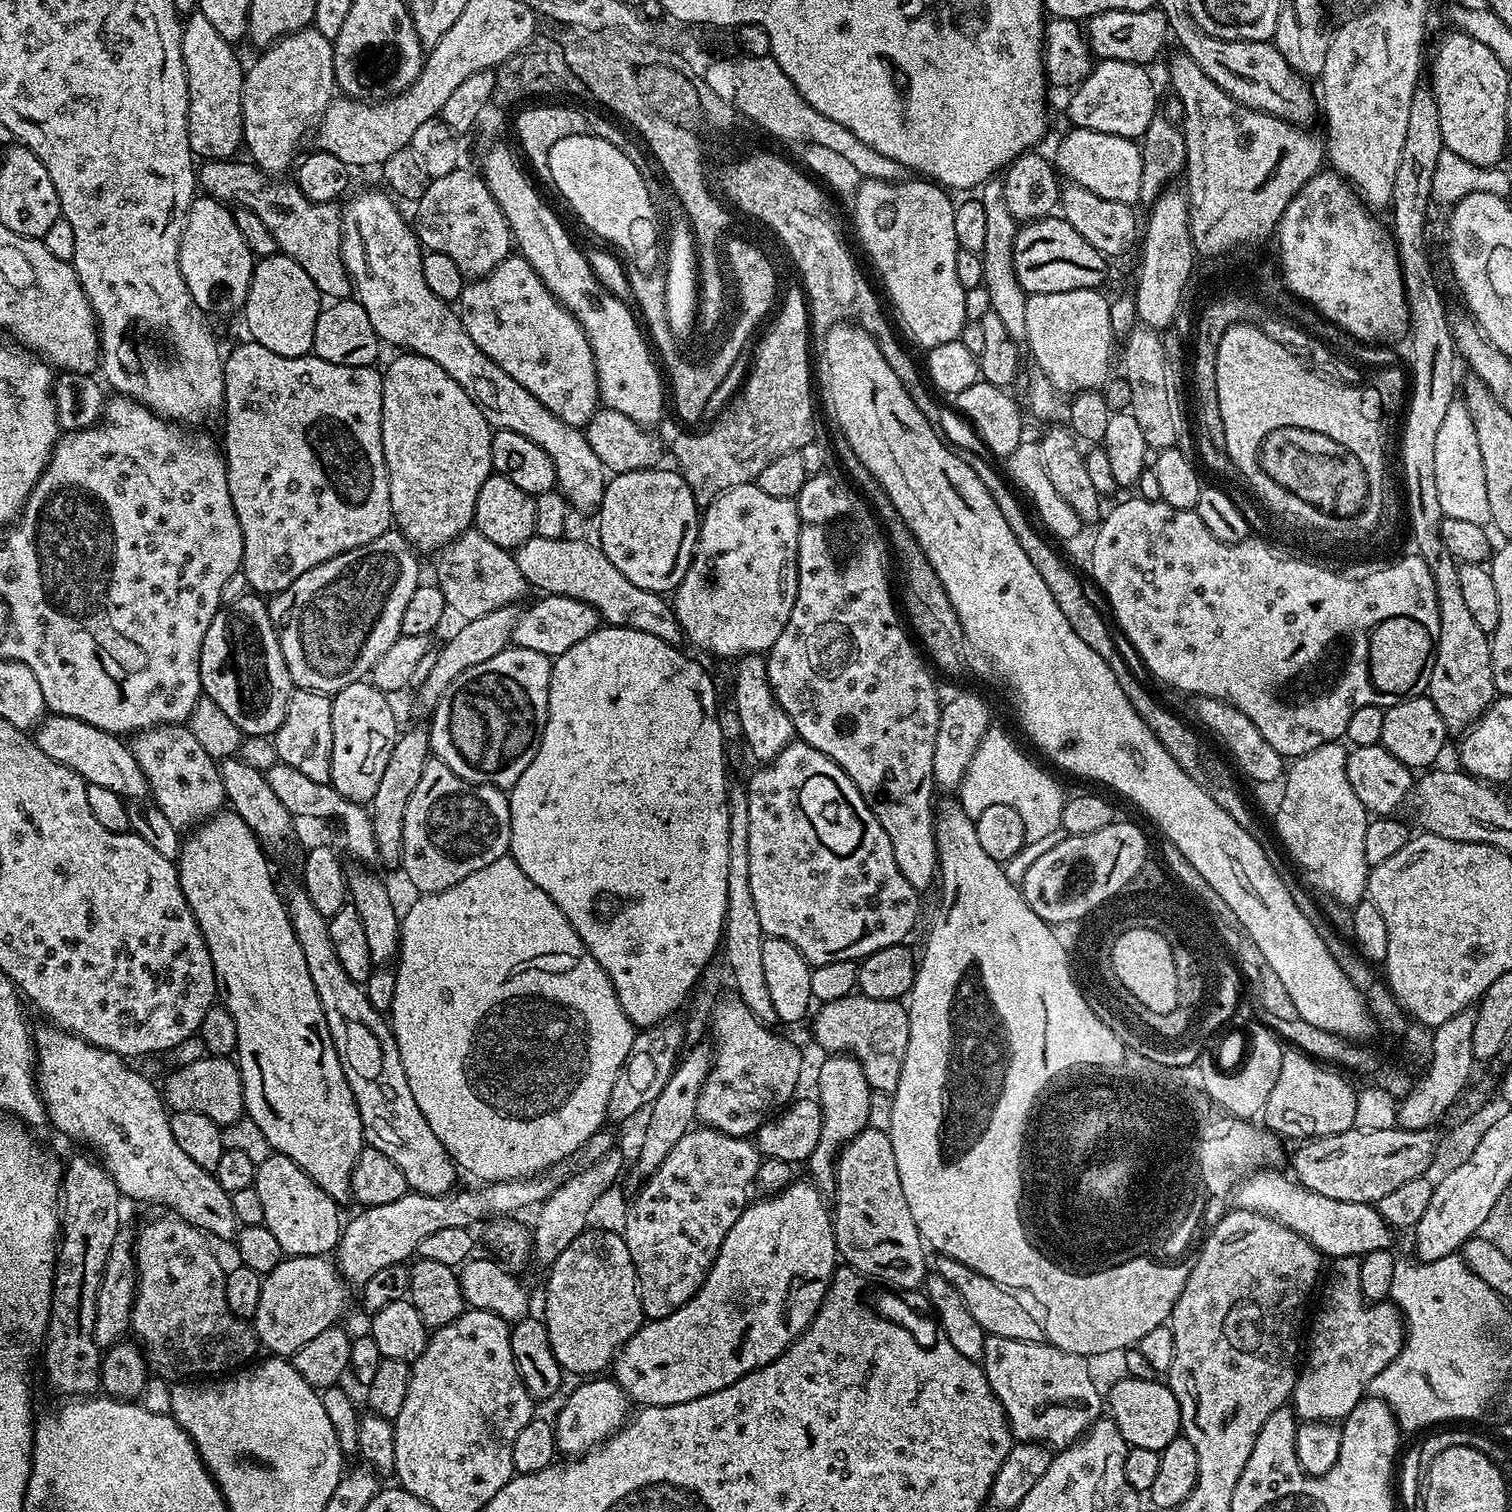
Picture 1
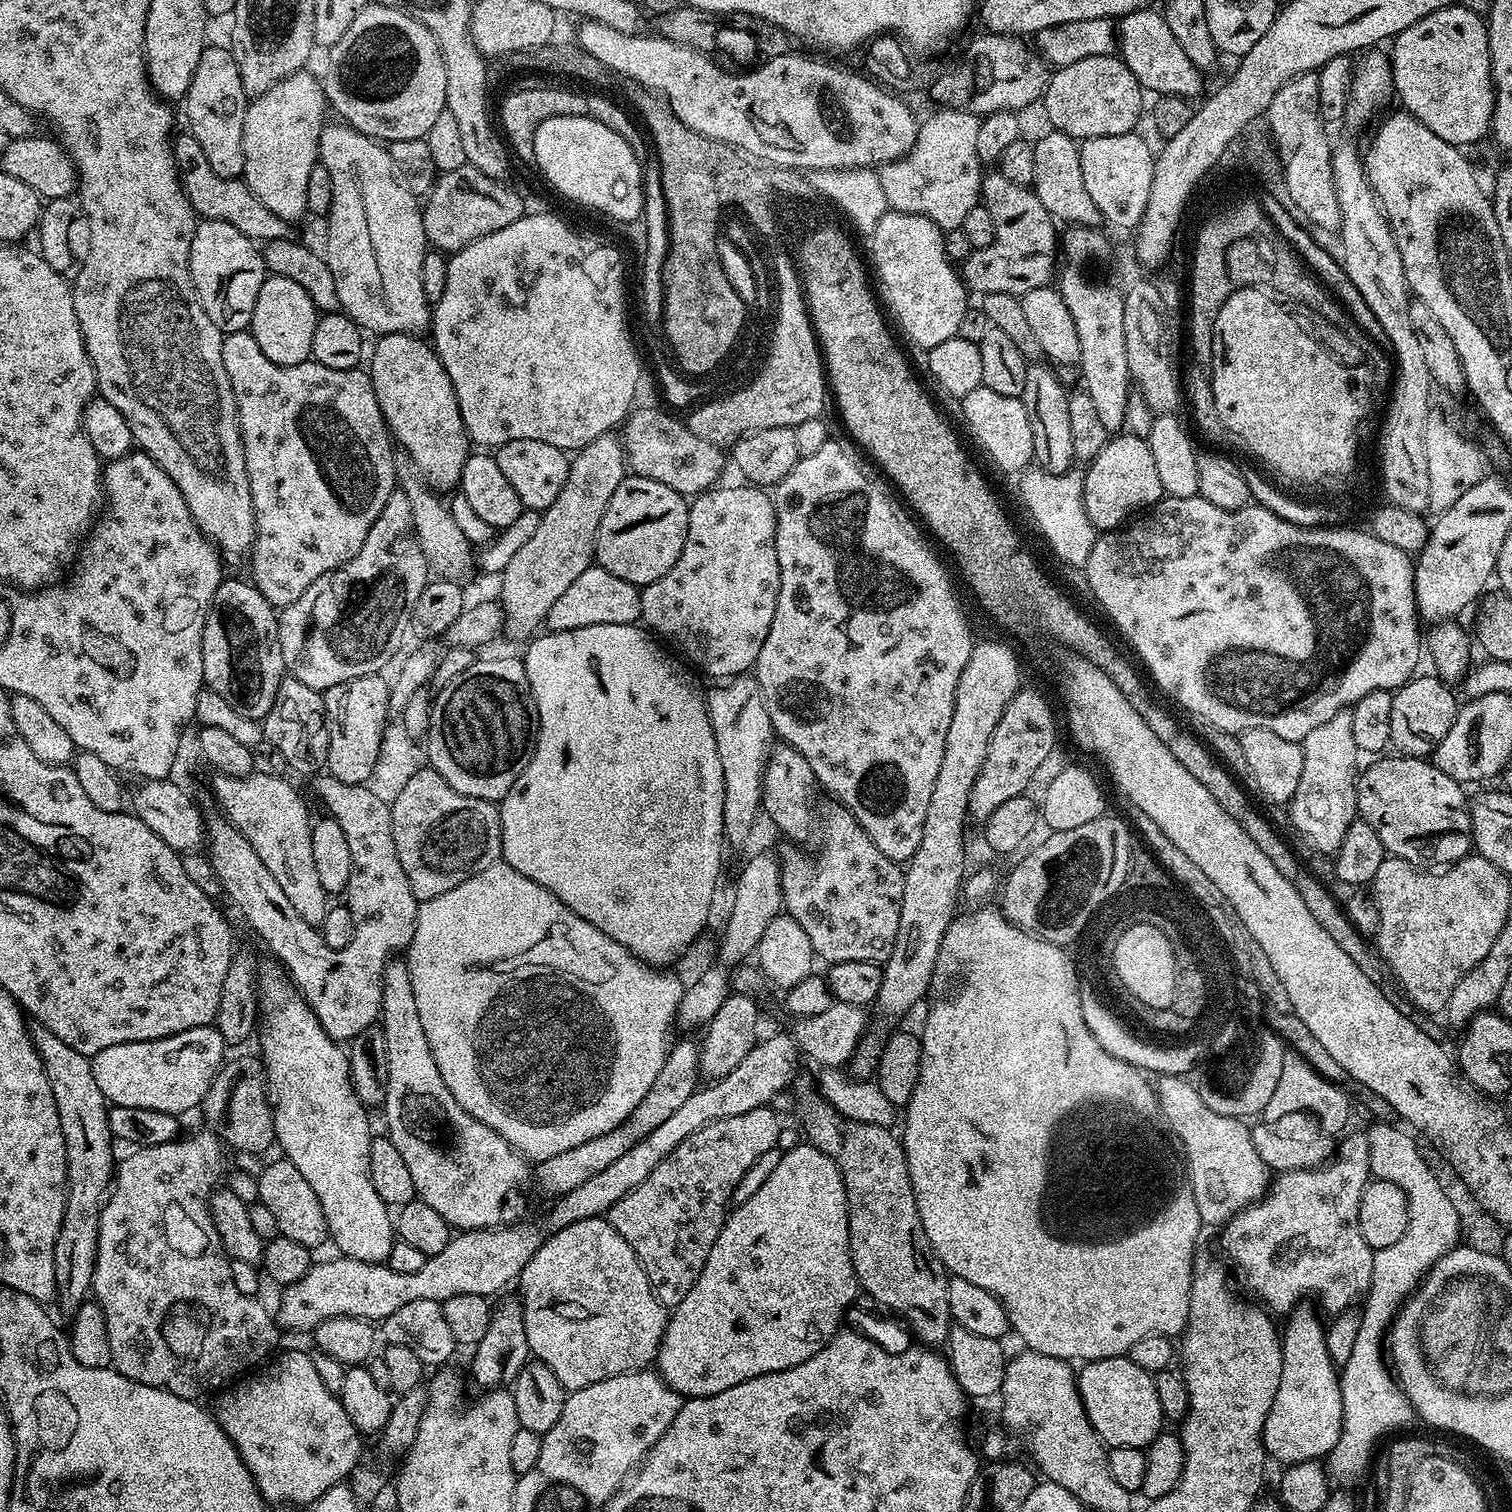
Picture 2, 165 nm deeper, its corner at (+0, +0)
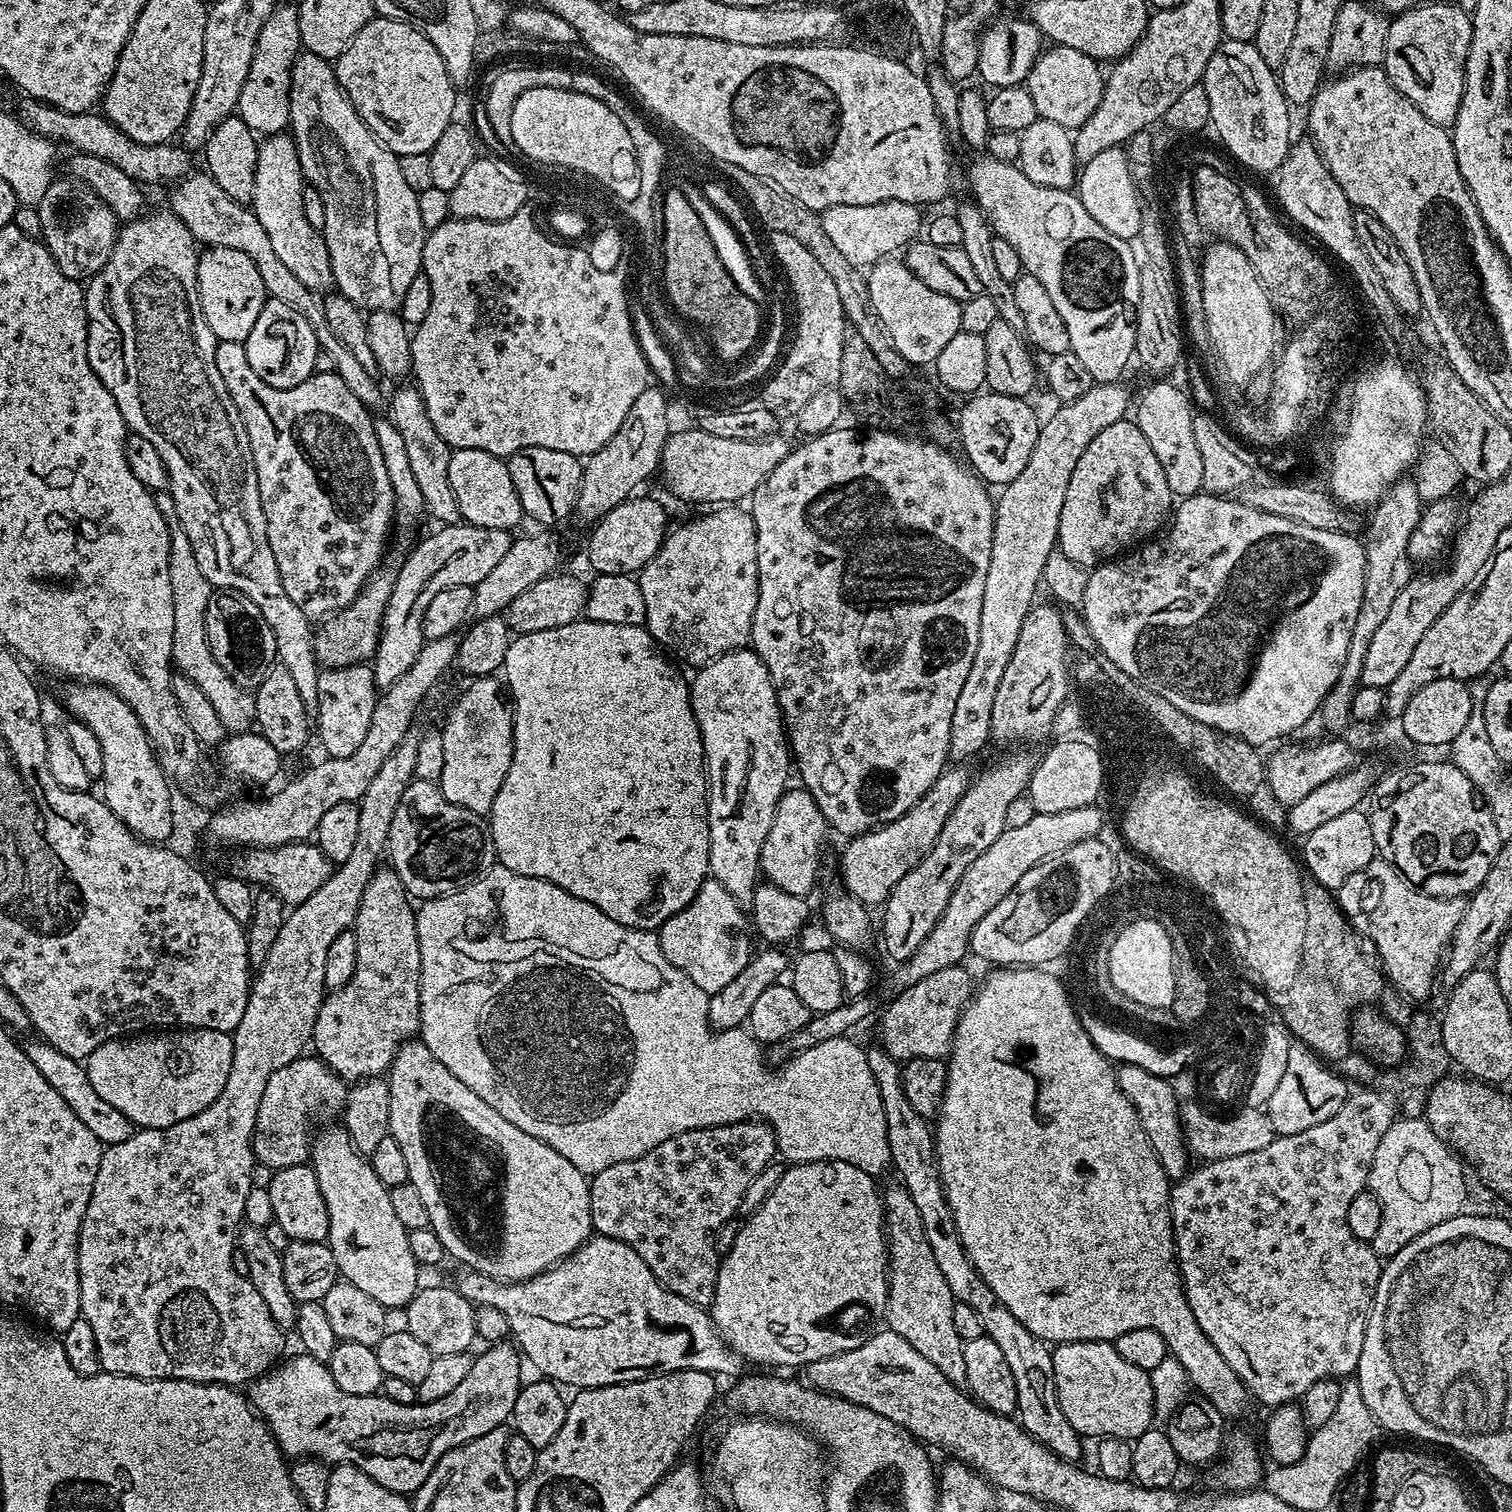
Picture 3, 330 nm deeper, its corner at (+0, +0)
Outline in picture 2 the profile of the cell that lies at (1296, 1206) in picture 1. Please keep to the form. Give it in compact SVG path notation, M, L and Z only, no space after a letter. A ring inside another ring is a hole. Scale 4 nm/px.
M1161 1075L1155 1081L1160 1115L1178 1144L1180 1139L1182 1159L1194 1190L1192 1200L1198 1202L1201 1221L1205 1225L1220 1226L1231 1220L1240 1209L1264 1195L1270 1183L1270 1170L1254 1150L1249 1125L1234 1116L1214 1114L1214 1110L1206 1106L1201 1089L1187 1084L1186 1080L1179 1075Z

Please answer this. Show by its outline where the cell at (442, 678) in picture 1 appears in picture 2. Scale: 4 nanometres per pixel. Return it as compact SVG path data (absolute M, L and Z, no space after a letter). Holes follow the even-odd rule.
M615 433L600 435L573 455L562 494L540 512L537 532L514 553L514 558L503 561L498 600L504 610L504 632L510 639L527 641L535 628L547 621L550 606L570 590L578 574L593 567L602 514L606 514L606 506L625 475L624 447Z

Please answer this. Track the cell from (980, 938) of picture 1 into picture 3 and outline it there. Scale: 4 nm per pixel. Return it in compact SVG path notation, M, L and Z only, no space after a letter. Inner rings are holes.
M996 966L984 980L984 985L973 991L972 999L964 1005L960 1013L956 1029L952 1035L952 1051L946 1057L948 1077L944 1087L944 1096L940 1100L938 1119L934 1124L936 1137L936 1161L942 1178L942 1186L946 1194L946 1202L952 1211L954 1226L958 1226L958 1238L970 1258L970 1262L978 1270L978 1274L998 1294L998 1302L1030 1330L1039 1340L1055 1346L1066 1342L1098 1342L1106 1340L1114 1342L1122 1334L1130 1330L1146 1330L1153 1328L1162 1334L1168 1351L1173 1359L1182 1362L1182 1370L1186 1370L1188 1383L1210 1402L1214 1402L1214 1410L1222 1414L1225 1421L1240 1420L1248 1412L1250 1393L1246 1385L1240 1381L1238 1374L1230 1370L1226 1358L1218 1354L1218 1346L1202 1334L1198 1326L1198 1318L1186 1302L1184 1283L1180 1280L1180 1265L1176 1262L1176 1243L1172 1233L1170 1218L1170 1184L1164 1172L1162 1162L1150 1146L1150 1138L1146 1138L1146 1130L1142 1130L1140 1116L1136 1107L1122 1094L1116 1081L1116 1068L1113 1061L1100 1052L1077 1011L1072 1010L1068 1001L1065 985L1051 971L1040 966ZM1008 1064L1016 1075L1017 1084L1012 1084L1012 1076L1008 1073Z

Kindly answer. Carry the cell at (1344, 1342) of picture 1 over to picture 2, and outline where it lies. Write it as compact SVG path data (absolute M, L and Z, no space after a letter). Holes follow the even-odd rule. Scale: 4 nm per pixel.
M1297 1304L1287 1313L1284 1328L1282 1324L1281 1381L1263 1426L1265 1453L1284 1466L1326 1458L1337 1445L1344 1417L1339 1371L1326 1350L1326 1328L1308 1304Z

